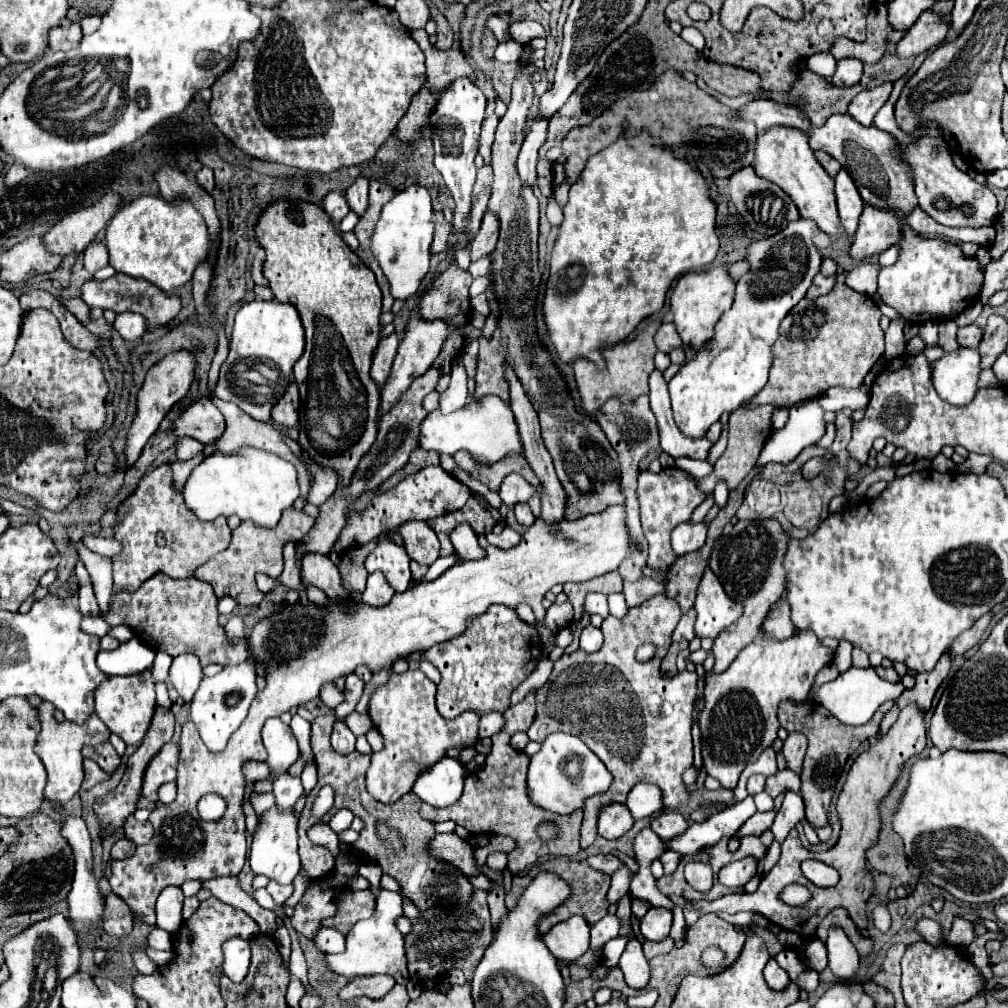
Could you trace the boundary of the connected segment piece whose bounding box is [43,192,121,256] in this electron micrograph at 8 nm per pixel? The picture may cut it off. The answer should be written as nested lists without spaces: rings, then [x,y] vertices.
[[[107,192],[101,196],[101,200],[97,200],[97,204],[71,212],[45,234],[43,240],[47,248],[61,256],[67,256],[71,252],[83,252],[87,244],[97,236],[97,232],[105,228],[105,224],[117,212],[119,204],[121,194]]]

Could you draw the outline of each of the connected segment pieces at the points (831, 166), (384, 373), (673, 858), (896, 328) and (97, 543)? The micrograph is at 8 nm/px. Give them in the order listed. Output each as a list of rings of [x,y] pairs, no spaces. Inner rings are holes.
[[[817,150],[817,152],[815,152],[815,158],[821,162],[821,166],[827,170],[827,174],[829,174],[831,178],[835,178],[835,176],[837,176],[837,172],[841,170],[841,164],[839,164],[837,160],[833,160],[827,152]]]
[[[393,332],[391,336],[381,338],[381,342],[379,342],[377,350],[375,350],[373,366],[371,366],[371,378],[373,378],[379,386],[387,384],[393,358],[395,358],[395,354],[397,354],[397,346],[399,346],[399,336]]]
[[[666,850],[661,856],[660,860],[664,866],[664,873],[665,875],[671,875],[673,872],[675,872],[680,859],[683,856],[680,855],[677,852],[671,851],[671,850]]]
[[[893,320],[885,330],[885,358],[897,358],[905,354],[905,336],[903,336],[905,320]]]
[[[85,536],[85,538],[83,538],[83,544],[85,544],[89,550],[93,550],[93,552],[97,552],[97,554],[101,554],[101,556],[117,556],[117,554],[123,550],[123,546],[121,546],[115,538]]]

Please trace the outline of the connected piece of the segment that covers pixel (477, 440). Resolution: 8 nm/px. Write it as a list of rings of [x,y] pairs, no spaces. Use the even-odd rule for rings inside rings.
[[[471,394],[471,402],[451,414],[443,414],[441,410],[429,412],[427,418],[421,422],[419,444],[423,450],[433,450],[449,456],[453,456],[457,450],[467,450],[471,458],[481,466],[495,464],[509,454],[523,454],[511,406],[493,394],[483,398]]]

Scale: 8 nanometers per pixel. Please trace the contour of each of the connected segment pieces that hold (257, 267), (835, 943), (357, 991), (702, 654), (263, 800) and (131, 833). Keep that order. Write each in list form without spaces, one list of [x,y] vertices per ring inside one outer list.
[[[254,259],[250,269],[251,275],[256,285],[267,286],[268,281],[263,275],[262,268],[263,268],[263,260]]]
[[[837,926],[829,928],[827,934],[827,952],[829,952],[829,968],[835,976],[853,978],[859,968],[859,954],[845,932]]]
[[[371,974],[371,976],[359,976],[349,980],[349,984],[339,992],[339,996],[343,1000],[351,1000],[353,996],[367,996],[373,1000],[383,998],[391,988],[395,986],[393,976],[379,976],[379,974]]]
[[[699,648],[697,652],[693,652],[693,654],[691,654],[691,662],[695,665],[696,673],[700,678],[703,678],[706,675],[702,665],[705,658],[707,658],[707,652],[705,652],[703,648]]]
[[[271,792],[269,794],[261,794],[261,796],[255,796],[251,800],[253,800],[253,808],[255,808],[255,814],[257,814],[258,818],[262,816],[265,810],[269,810],[273,806],[273,794]]]
[[[129,816],[129,820],[125,820],[125,836],[135,844],[149,844],[153,840],[153,826],[149,822],[139,824],[133,816]]]

